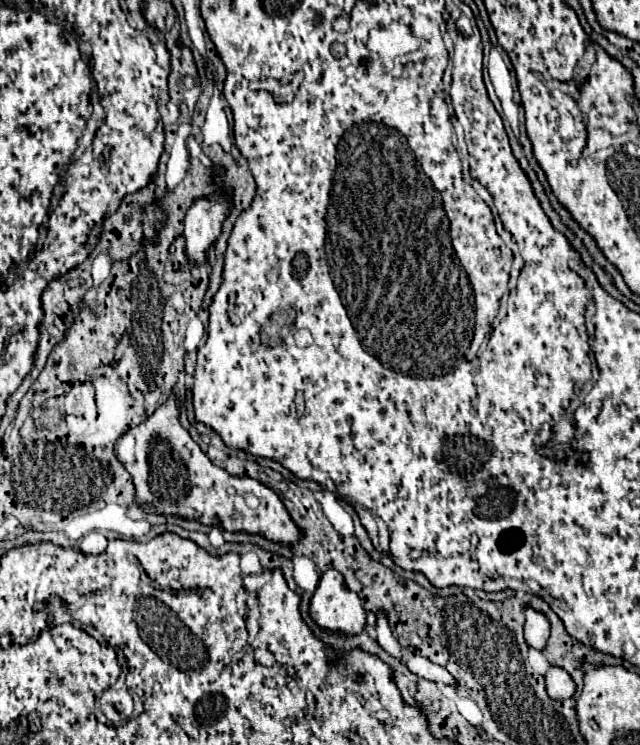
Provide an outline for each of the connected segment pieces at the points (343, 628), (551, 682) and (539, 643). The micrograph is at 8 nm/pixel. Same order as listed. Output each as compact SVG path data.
M336 569L322 573L308 613L318 627L344 635L356 635L366 625L362 599L346 587L344 577Z
M550 665L546 671L546 691L552 699L568 699L576 693L576 683L564 669Z
M528 609L526 611L526 623L524 623L524 639L526 639L526 643L530 647L542 651L542 649L546 649L548 637L550 637L548 619L542 613Z

